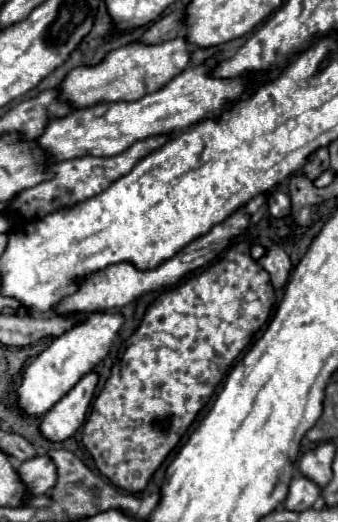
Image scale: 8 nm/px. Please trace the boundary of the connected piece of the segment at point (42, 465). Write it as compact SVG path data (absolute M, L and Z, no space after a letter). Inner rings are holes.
M39 455L39 457L25 461L17 473L25 489L29 491L29 497L45 495L45 491L49 491L57 479L55 465L47 455Z

